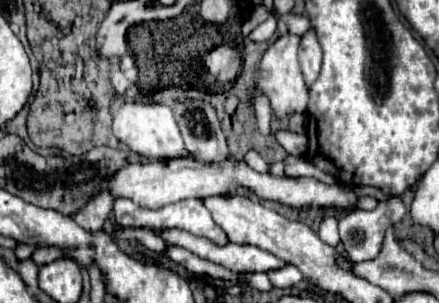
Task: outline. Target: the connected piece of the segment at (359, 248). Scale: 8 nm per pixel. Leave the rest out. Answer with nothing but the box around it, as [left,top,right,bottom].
[340,196,406,260]

